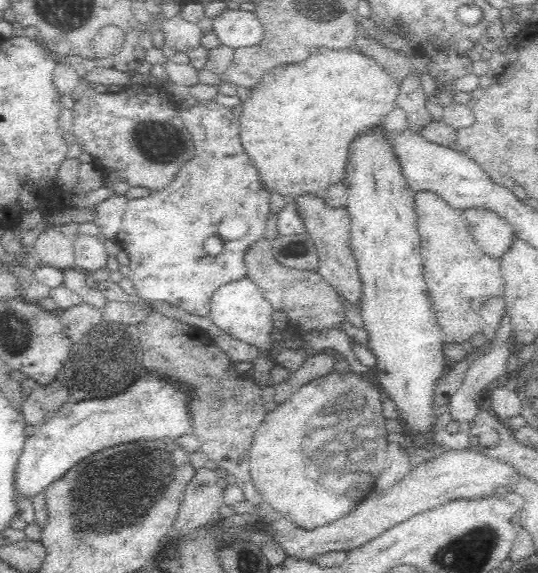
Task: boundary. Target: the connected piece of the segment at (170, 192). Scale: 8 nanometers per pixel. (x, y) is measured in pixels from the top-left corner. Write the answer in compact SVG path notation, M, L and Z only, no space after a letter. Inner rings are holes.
M215 99L197 100L185 103L178 109L182 122L187 127L194 143L194 156L181 166L175 180L163 190L151 191L145 198L128 200L119 230L114 240L127 252L131 276L129 281L135 287L137 298L161 300L170 306L179 306L190 314L209 316L213 294L221 286L241 279L247 279L245 255L260 238L264 237L265 222L269 216L269 192L263 188L253 162L247 158L240 142L240 117L233 109L218 104ZM227 214L239 214L247 220L249 228L244 236L235 240L223 238L219 254L211 256L205 250L205 238L219 236L219 226Z

